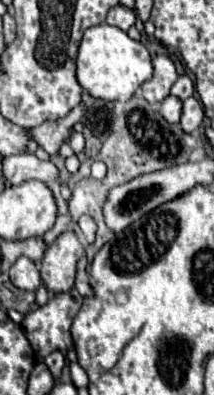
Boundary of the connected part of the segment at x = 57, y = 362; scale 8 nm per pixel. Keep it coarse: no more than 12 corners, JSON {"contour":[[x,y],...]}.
{"contour":[[60,351],[44,357],[52,377],[58,379],[64,367],[64,355]]}

